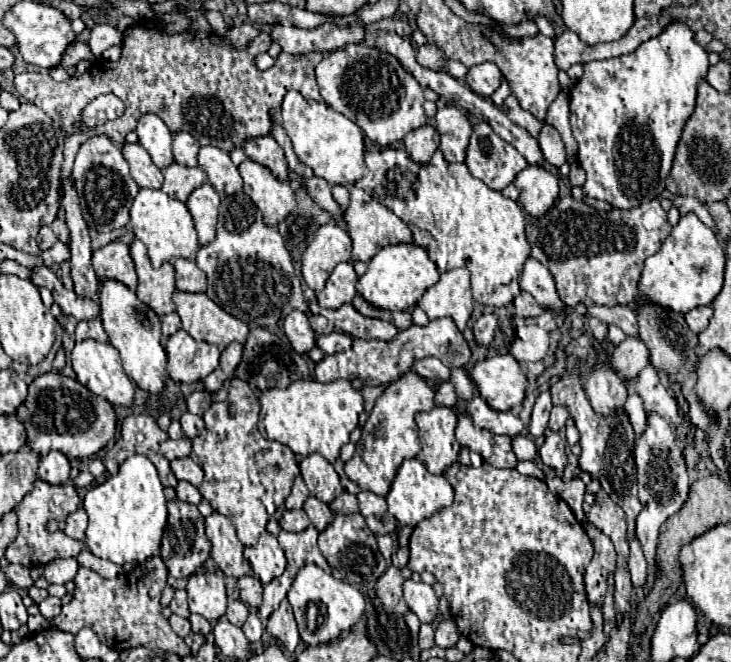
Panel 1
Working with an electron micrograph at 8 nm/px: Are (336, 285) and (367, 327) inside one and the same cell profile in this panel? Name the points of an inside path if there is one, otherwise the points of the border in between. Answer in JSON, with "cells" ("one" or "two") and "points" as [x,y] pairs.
{"cells":"two","points":[[316,300],[320,304],[320,307],[331,310],[339,309],[341,306],[351,303]]}

